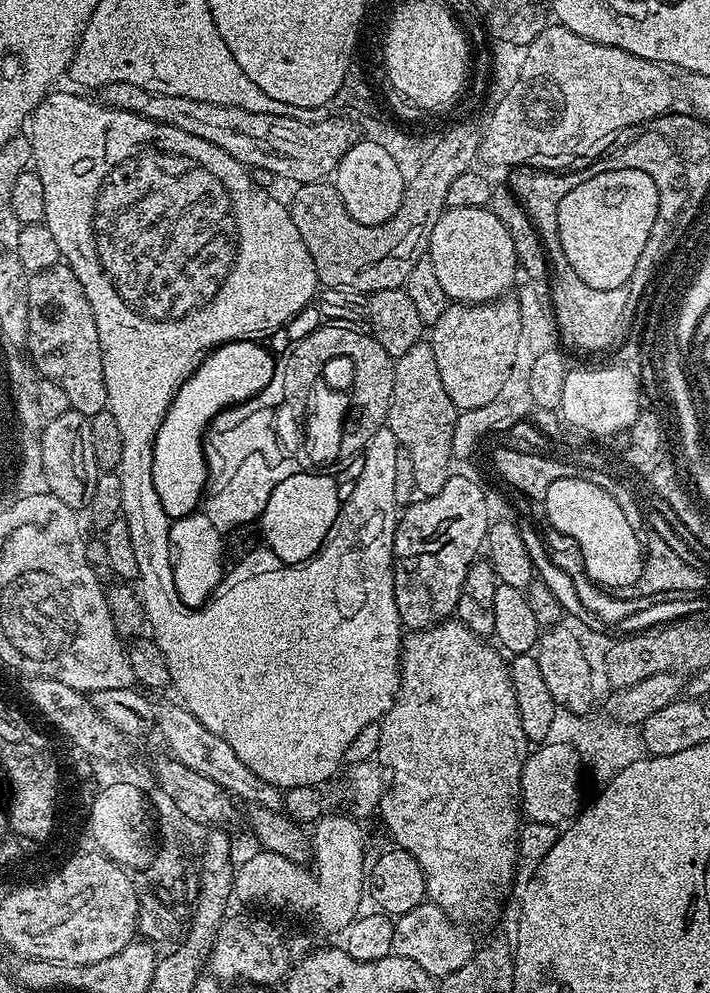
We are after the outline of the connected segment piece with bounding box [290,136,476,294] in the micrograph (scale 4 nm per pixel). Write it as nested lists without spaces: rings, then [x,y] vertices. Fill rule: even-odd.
[[[464,136],[464,140],[456,140],[456,156],[448,159],[448,164],[428,164],[428,168],[424,168],[424,176],[420,176],[420,180],[412,184],[412,192],[404,192],[402,206],[398,206],[398,214],[394,214],[394,218],[378,226],[366,226],[350,218],[350,210],[346,210],[335,183],[299,185],[292,196],[292,204],[290,200],[290,211],[294,226],[298,226],[298,234],[302,234],[302,242],[314,262],[317,281],[324,288],[342,288],[352,294],[357,294],[356,292],[371,294],[378,290],[403,288],[408,281],[410,270],[414,270],[421,256],[427,253],[428,239],[434,226],[438,226],[438,218],[448,208],[446,194],[450,190],[450,182],[454,182],[452,176],[458,178],[456,172],[462,174],[469,171],[468,158],[476,150],[475,142],[476,140],[468,140],[468,136]]]

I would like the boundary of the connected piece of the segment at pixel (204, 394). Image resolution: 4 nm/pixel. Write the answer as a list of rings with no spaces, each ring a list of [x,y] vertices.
[[[236,340],[213,349],[195,374],[179,388],[168,407],[167,416],[155,436],[151,473],[159,501],[169,519],[182,518],[199,507],[208,476],[204,434],[220,405],[237,404],[252,395],[252,348],[257,344],[254,340]]]

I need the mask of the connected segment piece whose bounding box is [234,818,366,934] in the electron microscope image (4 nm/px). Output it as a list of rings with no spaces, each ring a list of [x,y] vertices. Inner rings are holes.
[[[327,818],[321,819],[319,823],[315,825],[312,833],[312,859],[311,863],[316,864],[316,872],[307,872],[309,869],[302,864],[295,864],[290,862],[290,858],[282,858],[282,854],[274,854],[273,852],[266,852],[263,850],[257,851],[257,856],[252,856],[244,865],[235,869],[235,885],[234,892],[238,897],[241,896],[244,900],[249,900],[252,904],[261,904],[264,908],[281,908],[284,912],[289,912],[292,916],[305,916],[312,924],[317,924],[320,928],[325,928],[328,932],[343,933],[349,924],[352,923],[361,911],[360,908],[360,895],[363,897],[366,892],[366,860],[364,864],[364,832],[359,828],[355,819],[349,818],[350,820],[332,820],[328,821]]]

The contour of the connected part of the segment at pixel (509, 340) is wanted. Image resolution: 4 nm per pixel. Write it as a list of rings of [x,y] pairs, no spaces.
[[[512,294],[487,304],[449,303],[442,318],[431,325],[430,343],[438,361],[438,374],[442,374],[442,386],[446,386],[456,409],[474,410],[498,398],[518,361],[515,351],[521,327],[520,300]]]

